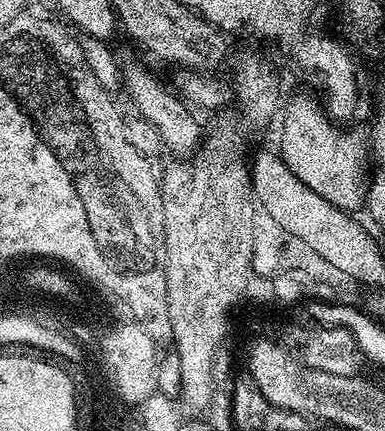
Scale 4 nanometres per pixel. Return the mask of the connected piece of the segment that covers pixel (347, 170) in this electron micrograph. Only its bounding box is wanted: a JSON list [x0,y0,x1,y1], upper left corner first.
[278,94,367,212]

